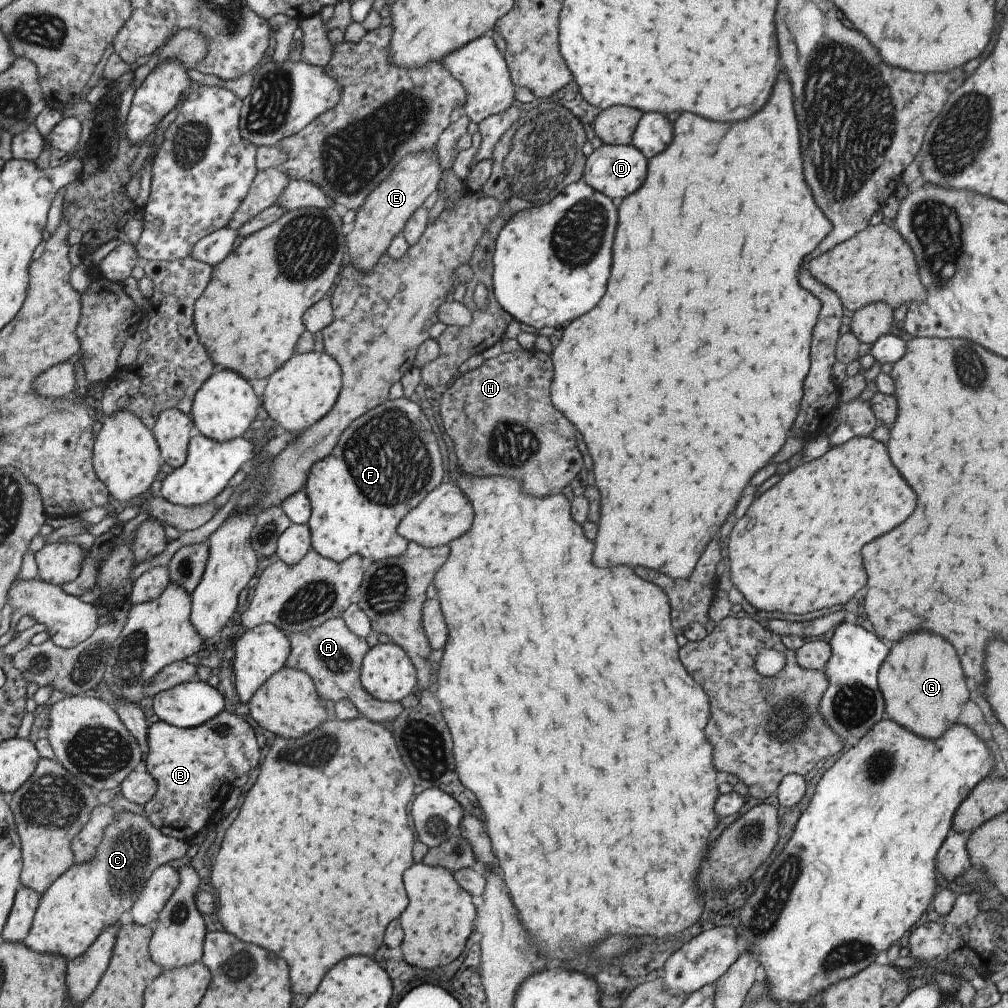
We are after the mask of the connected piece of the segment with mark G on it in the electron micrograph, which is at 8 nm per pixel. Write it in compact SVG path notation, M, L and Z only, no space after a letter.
M927 630L909 632L901 640L888 644L888 648L877 672L877 685L885 700L887 716L917 736L941 736L943 726L949 728L957 722L961 706L969 696L955 650L941 636Z

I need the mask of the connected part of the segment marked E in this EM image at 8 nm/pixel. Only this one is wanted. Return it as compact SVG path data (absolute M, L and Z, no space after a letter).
M431 150L405 156L395 164L393 172L365 198L361 207L356 209L353 229L344 236L349 262L355 270L373 270L379 256L387 252L389 242L402 232L407 218L423 205L431 192L438 189L440 171L437 158L437 153Z

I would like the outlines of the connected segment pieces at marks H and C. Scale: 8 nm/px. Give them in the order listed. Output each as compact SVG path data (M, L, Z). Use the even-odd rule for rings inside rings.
M522 349L515 352L501 351L497 356L484 360L479 368L456 377L441 395L439 414L443 418L443 430L453 442L461 470L477 472L477 476L497 474L521 478L523 492L533 496L557 492L575 478L581 468L581 454L575 446L575 428L551 404L552 371L552 361L548 354Z
M118 807L116 809L115 822L111 822L105 828L103 840L99 842L99 848L95 850L91 860L69 866L59 878L53 880L53 884L43 894L39 895L40 903L37 904L36 914L33 916L32 928L23 940L27 948L33 948L33 952L61 956L67 962L81 956L103 928L107 928L115 920L127 919L131 904L135 902L145 880L155 868L173 863L185 855L190 841L164 836L139 814Z

